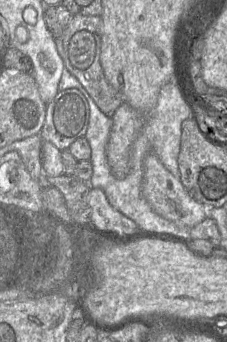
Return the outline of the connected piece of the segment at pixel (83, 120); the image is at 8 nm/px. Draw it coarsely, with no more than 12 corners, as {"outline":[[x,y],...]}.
{"outline":[[75,88],[46,104],[42,141],[60,151],[84,137],[89,107]]}

